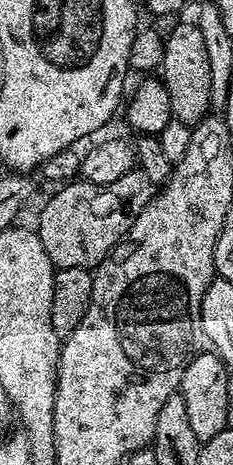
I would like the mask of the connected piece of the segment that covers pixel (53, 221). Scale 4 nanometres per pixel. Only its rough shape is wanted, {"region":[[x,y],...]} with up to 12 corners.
{"region":[[147,171],[55,189],[38,231],[57,269],[95,269],[151,202]]}

